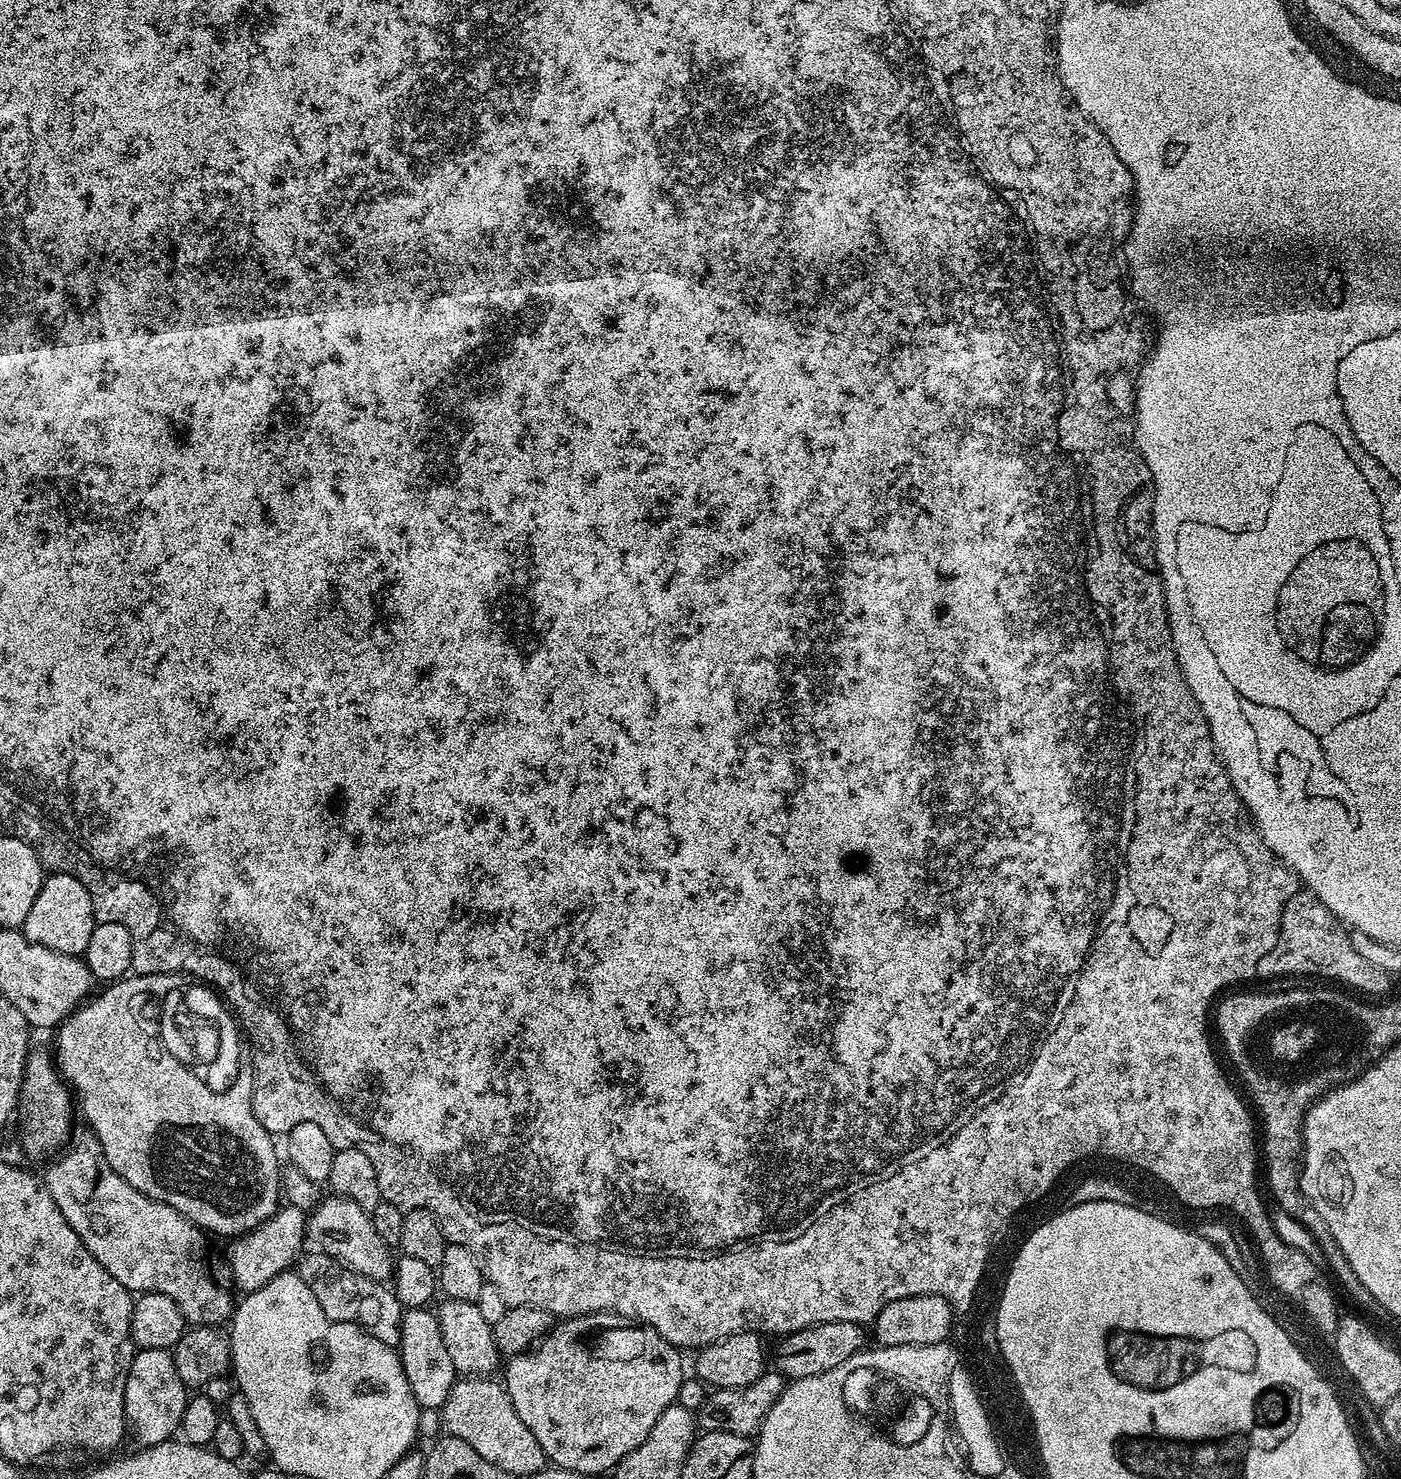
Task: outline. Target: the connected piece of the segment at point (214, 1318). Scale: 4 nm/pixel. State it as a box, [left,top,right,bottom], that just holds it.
[42,1126,234,1326]

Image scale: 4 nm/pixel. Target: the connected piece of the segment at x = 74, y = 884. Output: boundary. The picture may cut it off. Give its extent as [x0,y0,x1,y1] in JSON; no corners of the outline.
[22,872,96,957]

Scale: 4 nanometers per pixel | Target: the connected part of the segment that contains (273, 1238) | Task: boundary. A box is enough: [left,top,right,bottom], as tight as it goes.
[228,1203,306,1294]

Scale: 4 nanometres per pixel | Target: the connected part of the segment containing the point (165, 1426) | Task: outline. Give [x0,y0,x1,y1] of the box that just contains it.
[124,1349,190,1446]

